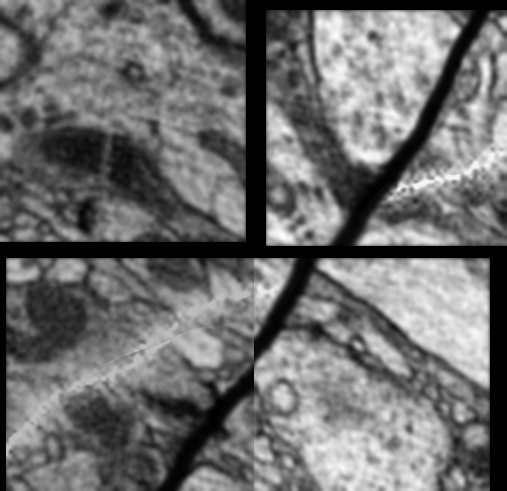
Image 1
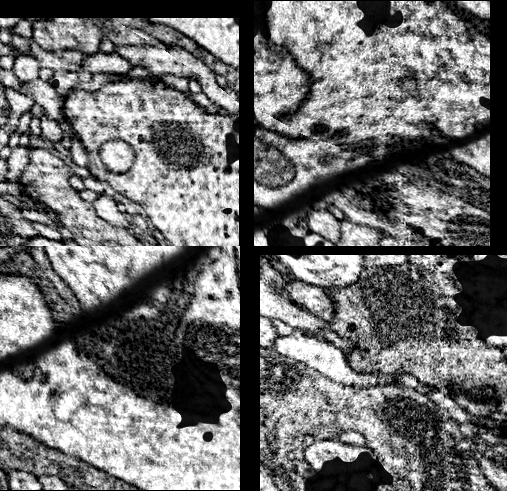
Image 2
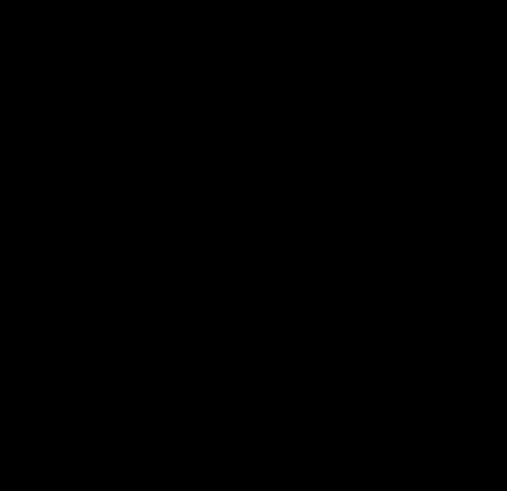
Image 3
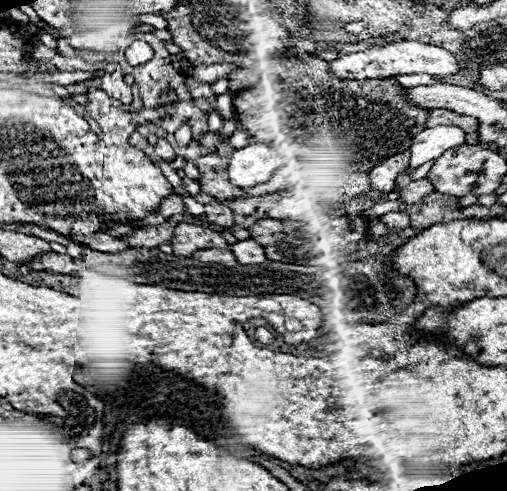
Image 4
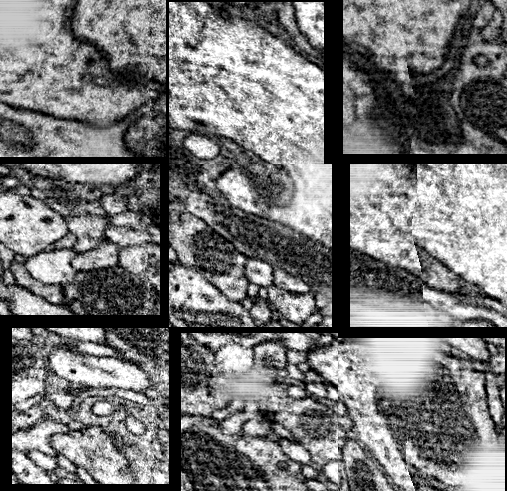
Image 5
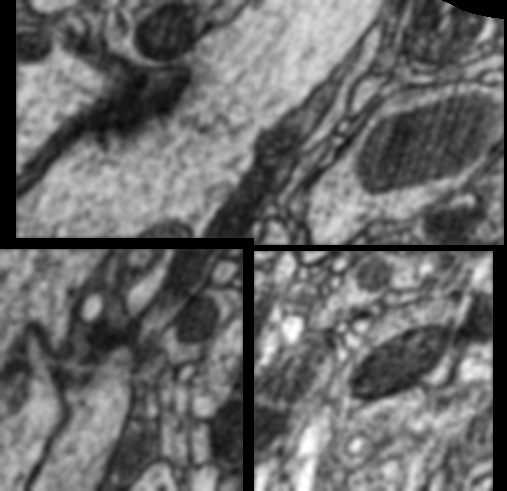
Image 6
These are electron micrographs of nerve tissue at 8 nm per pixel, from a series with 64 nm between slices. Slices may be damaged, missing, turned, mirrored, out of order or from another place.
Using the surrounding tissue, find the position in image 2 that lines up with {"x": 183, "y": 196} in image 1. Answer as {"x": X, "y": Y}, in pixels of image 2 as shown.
{"x": 454, "y": 157}

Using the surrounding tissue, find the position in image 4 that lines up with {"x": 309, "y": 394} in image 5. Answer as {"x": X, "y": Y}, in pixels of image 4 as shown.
{"x": 169, "y": 139}

